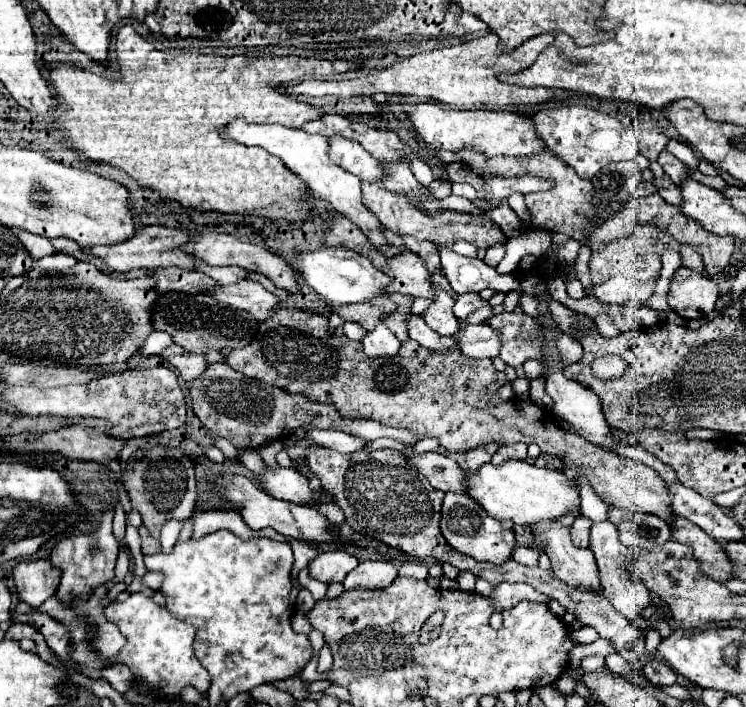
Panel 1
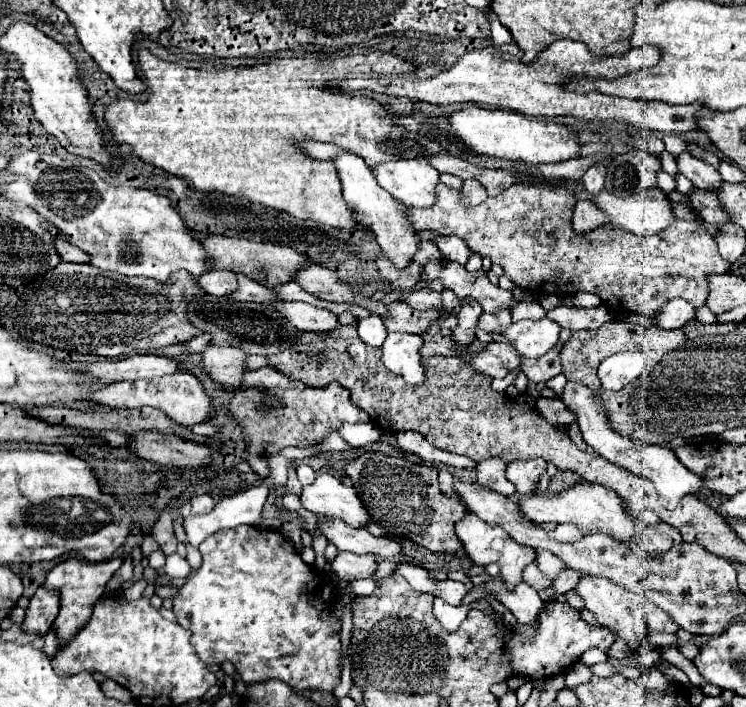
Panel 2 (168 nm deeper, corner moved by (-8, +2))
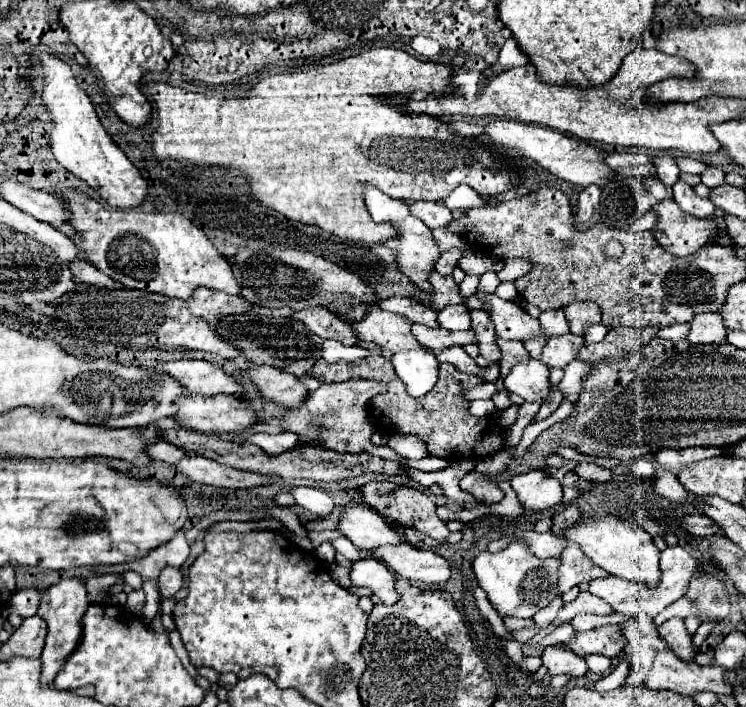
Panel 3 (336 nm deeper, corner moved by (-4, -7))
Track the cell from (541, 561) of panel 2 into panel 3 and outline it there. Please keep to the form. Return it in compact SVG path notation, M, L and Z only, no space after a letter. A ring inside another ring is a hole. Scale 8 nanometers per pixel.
M568 546L562 552L562 566L558 572L558 590L568 592L572 586L578 586L580 582L590 582L594 578L606 578L608 572L596 566L588 556L582 554L578 546ZM596 572L596 574L594 574Z

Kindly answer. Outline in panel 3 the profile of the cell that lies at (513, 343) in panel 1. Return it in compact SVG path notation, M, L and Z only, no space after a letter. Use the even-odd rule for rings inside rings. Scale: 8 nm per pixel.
M574 360L574 362L570 362L566 368L564 368L564 378L562 378L562 382L558 384L558 386L554 386L554 388L560 388L562 392L566 392L566 394L578 394L580 390L582 390L582 384L584 384L584 380L586 380L586 374L590 374L592 372L592 366L590 366L590 362L582 362L582 360Z

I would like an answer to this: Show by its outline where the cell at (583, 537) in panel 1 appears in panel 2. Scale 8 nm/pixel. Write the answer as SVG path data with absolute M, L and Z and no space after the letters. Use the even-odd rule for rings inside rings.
M564 523L564 525L558 525L554 531L552 531L554 539L560 541L560 543L576 543L584 537L584 533L580 533L580 529L576 529L576 525L572 523Z

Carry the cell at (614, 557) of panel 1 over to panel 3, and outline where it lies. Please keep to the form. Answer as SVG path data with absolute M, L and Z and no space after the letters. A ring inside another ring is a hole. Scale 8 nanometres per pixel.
M670 618L658 626L660 638L668 644L668 648L684 662L694 662L700 650L692 644L692 636L688 634L682 618Z

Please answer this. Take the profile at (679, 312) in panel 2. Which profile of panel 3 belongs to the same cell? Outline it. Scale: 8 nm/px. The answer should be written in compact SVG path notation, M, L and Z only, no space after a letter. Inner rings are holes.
M700 314L690 322L690 334L686 340L698 344L726 344L728 328L718 314Z

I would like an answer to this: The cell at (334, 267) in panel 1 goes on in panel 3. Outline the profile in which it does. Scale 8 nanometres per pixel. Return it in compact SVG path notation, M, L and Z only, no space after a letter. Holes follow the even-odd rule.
M446 306L438 314L438 322L448 330L470 330L470 310L466 306Z

